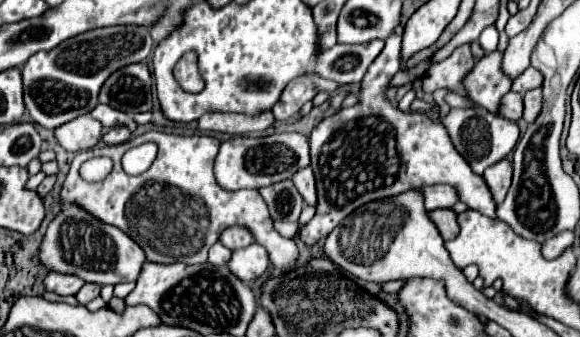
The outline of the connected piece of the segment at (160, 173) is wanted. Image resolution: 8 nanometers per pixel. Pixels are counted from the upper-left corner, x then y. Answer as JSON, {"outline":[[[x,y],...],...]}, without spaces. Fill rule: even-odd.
{"outline":[[[148,131],[140,137],[132,137],[122,145],[112,147],[94,147],[82,151],[74,157],[70,165],[70,173],[62,187],[62,205],[78,203],[94,217],[110,223],[124,233],[128,233],[146,253],[146,259],[152,263],[176,263],[182,261],[186,265],[206,263],[208,249],[218,241],[220,233],[232,225],[248,229],[256,243],[266,247],[268,257],[276,271],[284,275],[298,267],[298,247],[292,239],[282,237],[274,229],[274,221],[268,213],[268,207],[262,195],[256,189],[240,189],[226,191],[222,189],[212,173],[212,159],[218,153],[220,141],[206,135],[168,135],[160,131]],[[154,141],[158,145],[158,155],[150,169],[132,177],[124,173],[120,159],[124,151],[134,145],[142,145]],[[106,155],[112,159],[114,167],[104,181],[82,181],[78,169],[88,157]]]}

